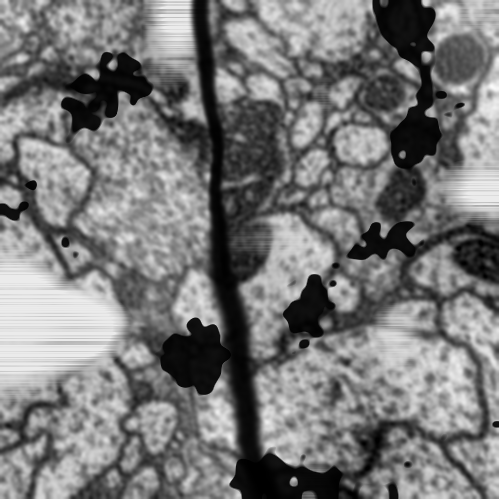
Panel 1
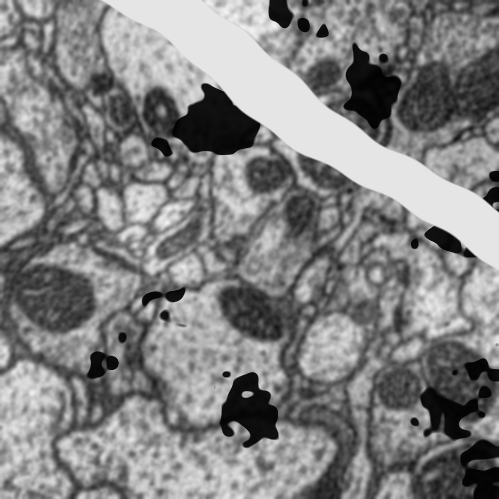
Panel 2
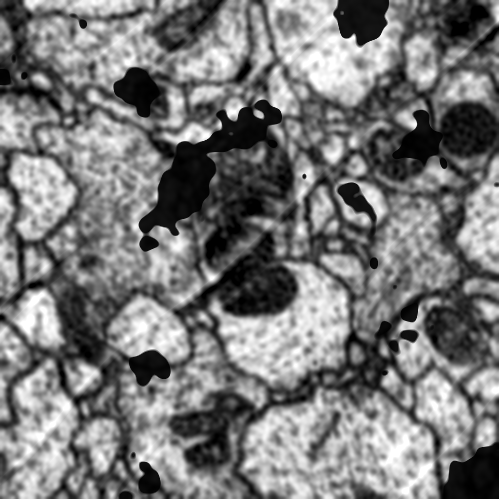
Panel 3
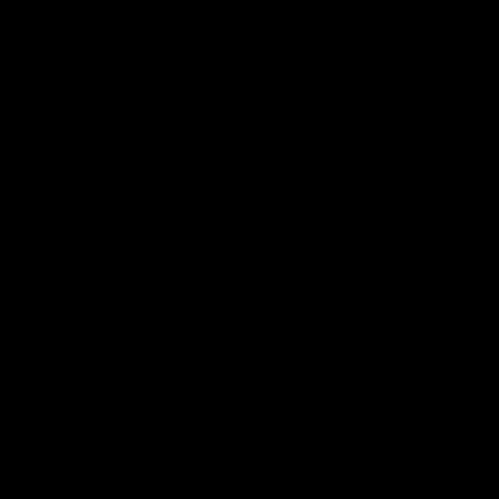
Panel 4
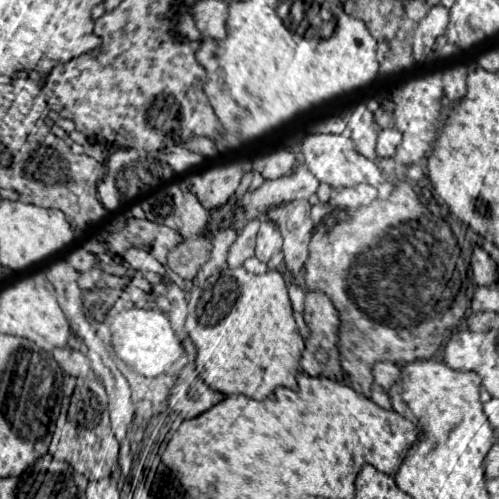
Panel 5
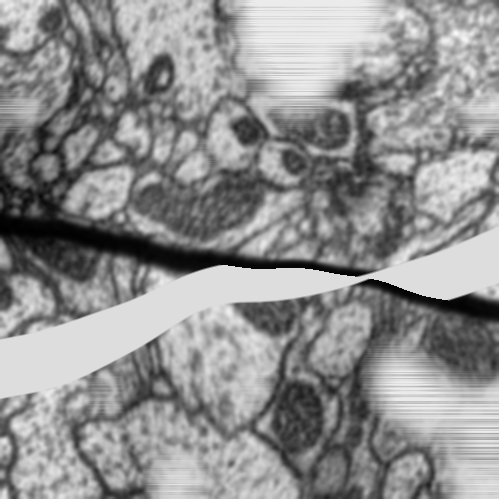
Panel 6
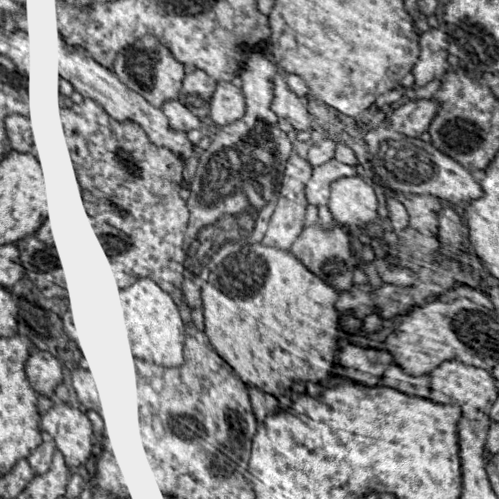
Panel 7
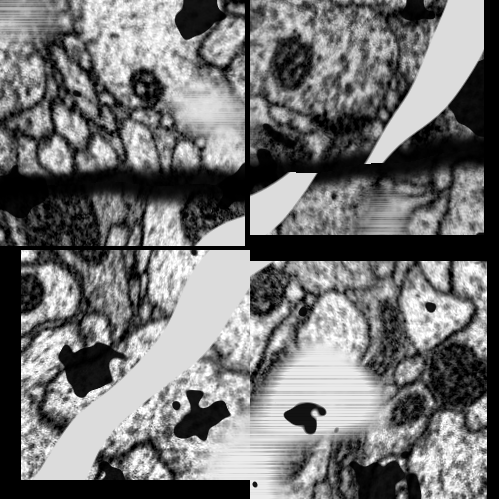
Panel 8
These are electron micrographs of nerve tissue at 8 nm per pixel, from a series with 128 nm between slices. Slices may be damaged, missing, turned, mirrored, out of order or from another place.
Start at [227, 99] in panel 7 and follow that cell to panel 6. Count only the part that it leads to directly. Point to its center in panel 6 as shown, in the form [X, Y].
[233, 136]

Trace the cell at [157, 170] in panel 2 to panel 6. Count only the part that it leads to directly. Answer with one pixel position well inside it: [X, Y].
[103, 153]

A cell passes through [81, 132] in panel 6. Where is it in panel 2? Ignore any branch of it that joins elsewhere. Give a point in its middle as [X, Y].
[108, 207]

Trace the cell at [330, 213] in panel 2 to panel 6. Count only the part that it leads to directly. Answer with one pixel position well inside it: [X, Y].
[217, 213]

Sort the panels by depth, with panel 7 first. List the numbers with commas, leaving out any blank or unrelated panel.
7, 3, 1, 8, 6, 5, 2

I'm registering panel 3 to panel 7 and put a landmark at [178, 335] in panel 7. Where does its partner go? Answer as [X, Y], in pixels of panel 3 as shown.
[191, 348]

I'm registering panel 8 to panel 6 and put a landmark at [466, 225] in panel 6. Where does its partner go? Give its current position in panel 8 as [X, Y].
[441, 183]

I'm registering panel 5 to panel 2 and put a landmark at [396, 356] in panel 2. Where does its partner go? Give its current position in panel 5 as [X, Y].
[77, 356]

